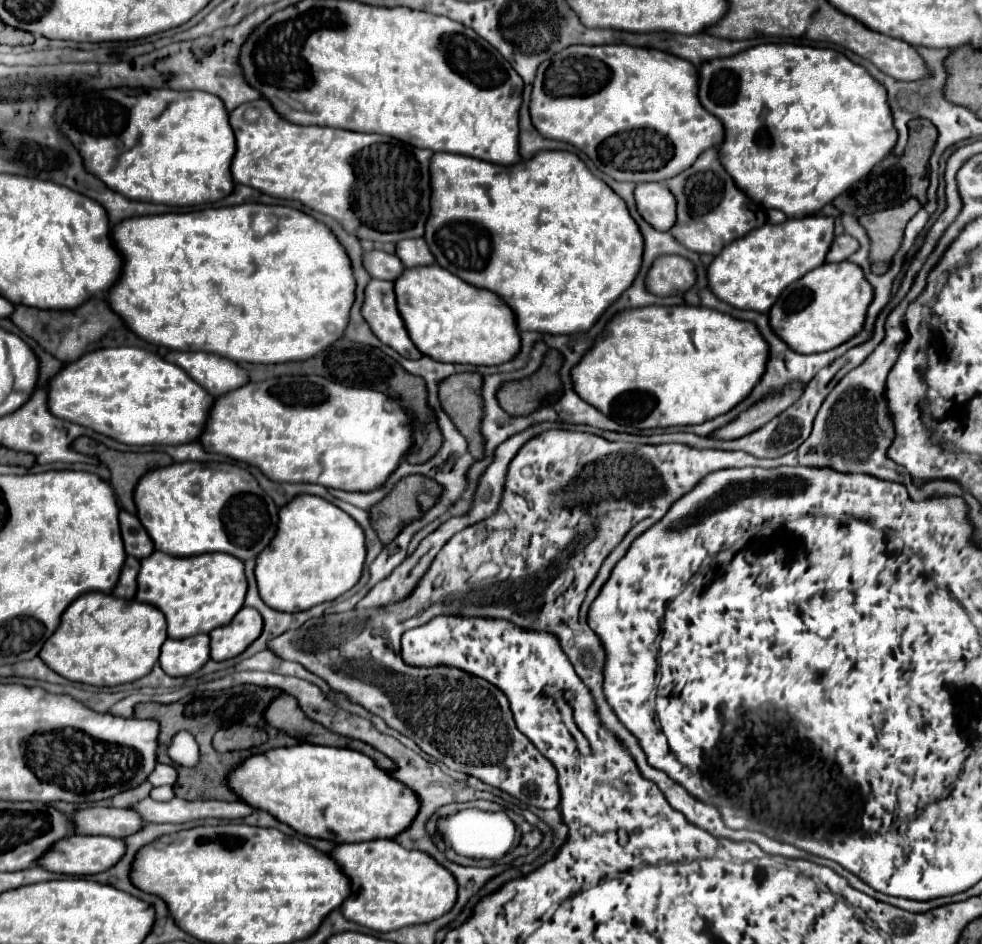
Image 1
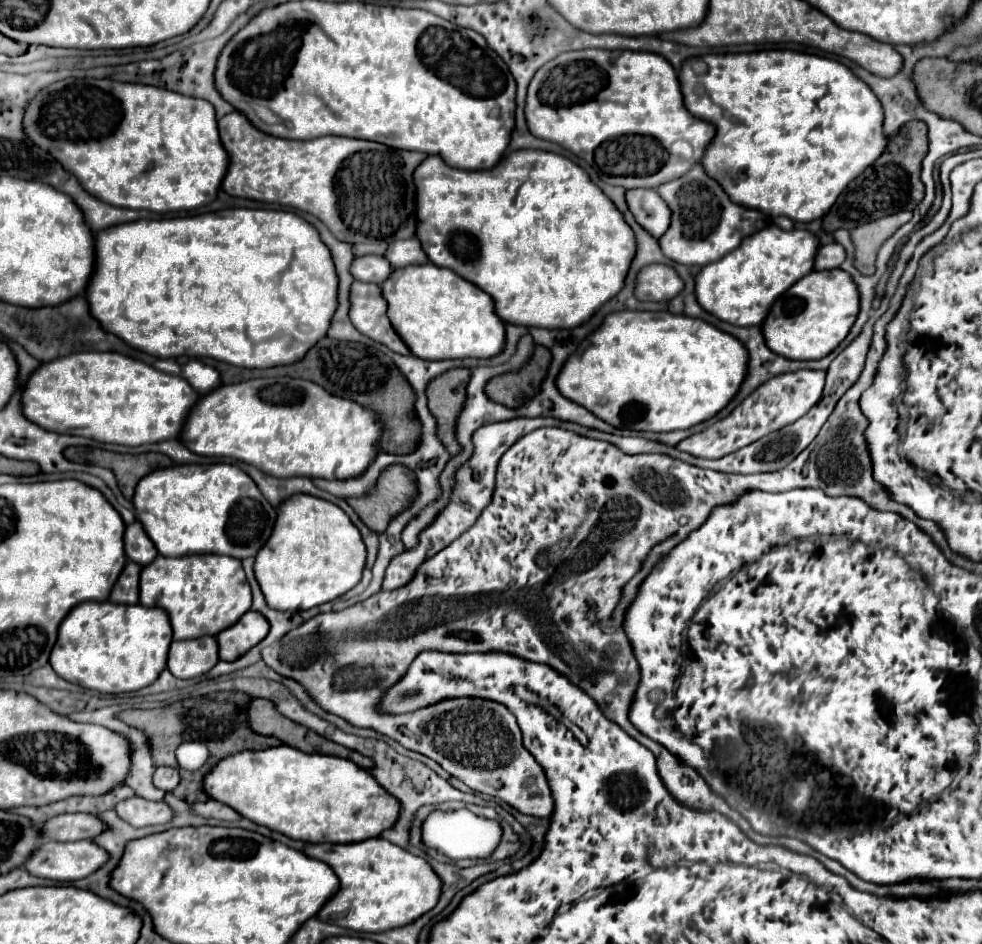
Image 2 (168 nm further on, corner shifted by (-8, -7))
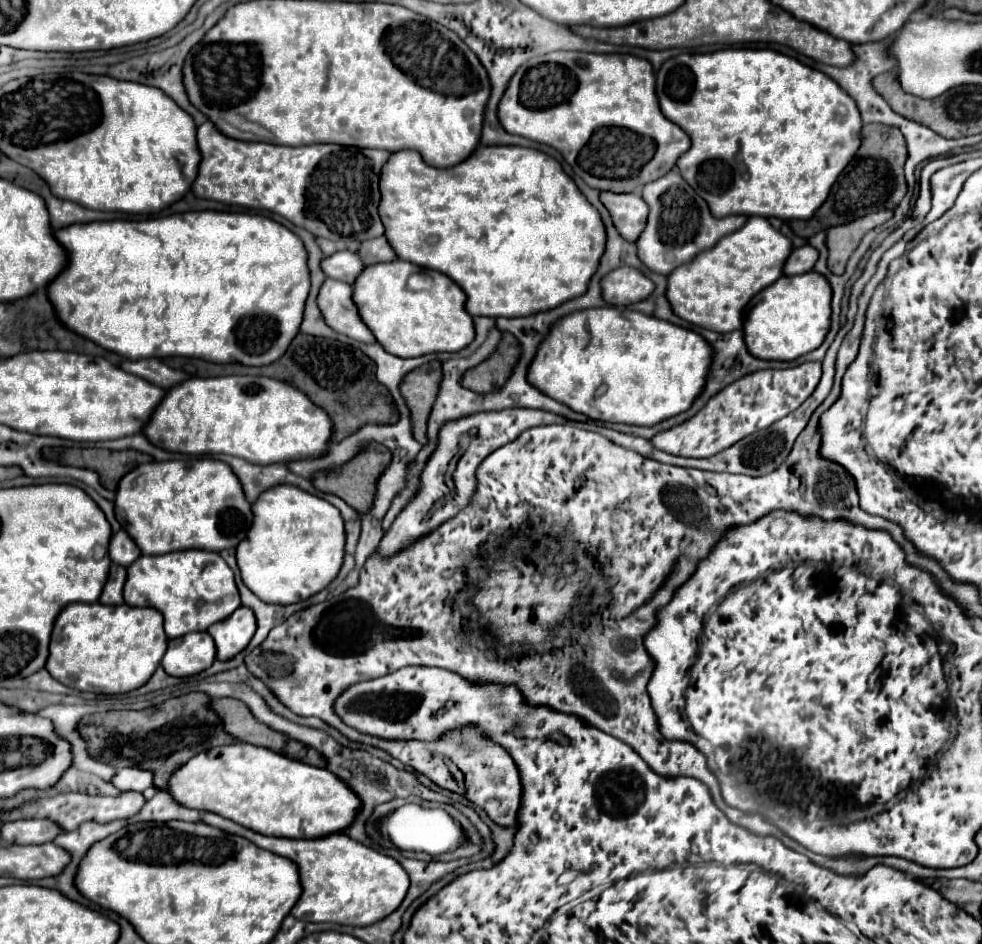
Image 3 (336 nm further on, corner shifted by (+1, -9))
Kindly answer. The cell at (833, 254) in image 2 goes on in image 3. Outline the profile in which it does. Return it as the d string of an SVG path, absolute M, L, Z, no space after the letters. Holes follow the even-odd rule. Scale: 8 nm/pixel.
M803 245L799 249L793 249L789 253L789 259L785 261L785 275L801 275L813 269L813 263L817 261L817 251L811 245Z

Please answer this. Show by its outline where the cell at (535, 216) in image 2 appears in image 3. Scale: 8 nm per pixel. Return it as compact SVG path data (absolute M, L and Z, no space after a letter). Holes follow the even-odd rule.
M477 145L475 151L461 163L449 169L437 169L427 165L417 151L397 151L391 153L389 163L385 163L385 171L381 171L381 203L379 203L379 215L385 223L385 237L389 243L393 243L393 249L397 251L399 259L411 261L425 269L435 269L439 273L445 273L449 279L453 279L467 295L465 309L469 315L485 315L485 317L525 317L539 311L553 309L573 297L579 297L587 291L587 283L591 275L595 273L599 259L605 251L605 227L601 223L599 213L595 207L581 195L573 179L561 169L559 161L545 155L543 151L529 149L529 147L517 147L517 145Z

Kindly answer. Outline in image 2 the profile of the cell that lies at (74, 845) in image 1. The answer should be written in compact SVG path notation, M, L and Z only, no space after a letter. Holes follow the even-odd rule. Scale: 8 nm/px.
M44 841L26 861L26 869L30 875L52 881L78 881L98 871L108 859L110 853L94 841Z

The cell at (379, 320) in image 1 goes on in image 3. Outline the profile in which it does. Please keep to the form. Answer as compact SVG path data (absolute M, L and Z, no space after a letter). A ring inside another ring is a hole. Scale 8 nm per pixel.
M325 279L317 297L317 305L321 309L321 315L325 323L355 341L363 343L375 343L373 333L367 329L367 325L361 321L357 307L351 299L353 287L349 283L341 283L335 279Z

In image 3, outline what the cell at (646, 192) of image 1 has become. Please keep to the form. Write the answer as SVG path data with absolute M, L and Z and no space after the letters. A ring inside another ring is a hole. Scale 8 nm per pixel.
M603 191L599 199L609 211L619 235L623 235L623 239L637 241L637 237L641 235L647 223L649 209L645 207L645 201L635 193L619 195L619 193L609 193L609 191Z

